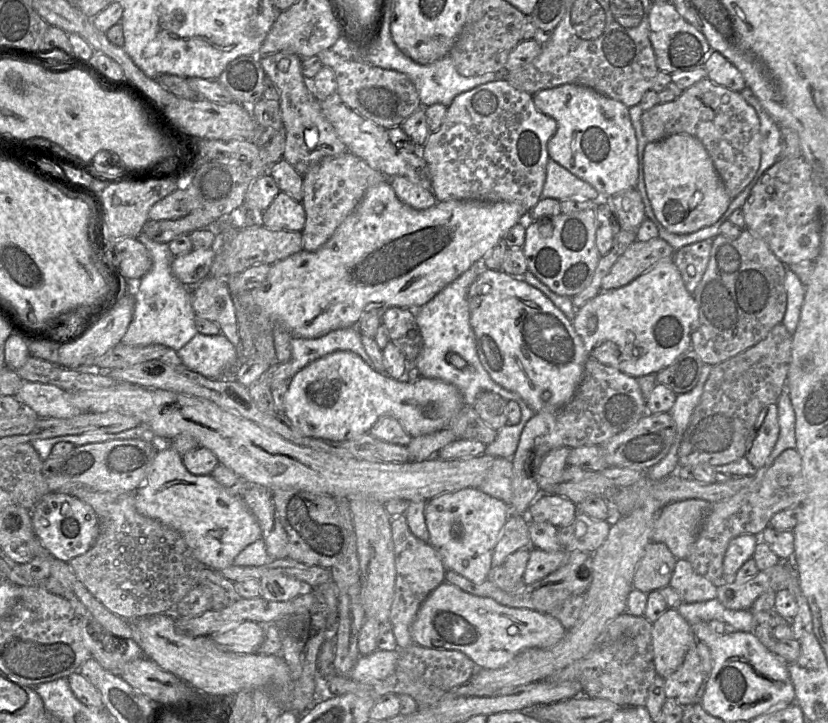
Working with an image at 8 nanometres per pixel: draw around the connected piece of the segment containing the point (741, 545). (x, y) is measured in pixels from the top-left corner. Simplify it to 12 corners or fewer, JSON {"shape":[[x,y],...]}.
{"shape":[[743,534],[729,542],[723,579],[737,570],[752,558],[760,536]]}

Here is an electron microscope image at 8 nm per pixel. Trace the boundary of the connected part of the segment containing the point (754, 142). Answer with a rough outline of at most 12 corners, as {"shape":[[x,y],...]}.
{"shape":[[708,77],[644,111],[648,142],[699,139],[731,199],[761,160],[760,121]]}

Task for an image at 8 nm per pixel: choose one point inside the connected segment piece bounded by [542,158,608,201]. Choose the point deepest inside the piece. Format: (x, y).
(561, 184)

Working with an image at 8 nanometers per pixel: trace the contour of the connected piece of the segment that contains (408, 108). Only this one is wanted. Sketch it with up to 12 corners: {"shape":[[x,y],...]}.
{"shape":[[331,49],[342,102],[379,126],[401,126],[422,106],[404,73]]}

